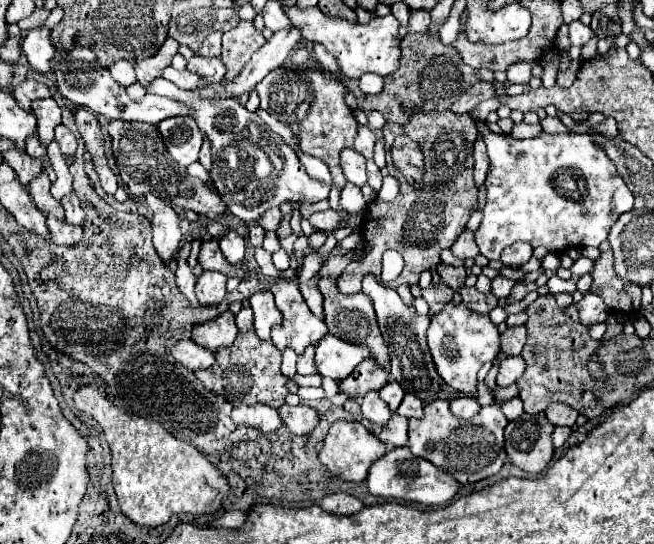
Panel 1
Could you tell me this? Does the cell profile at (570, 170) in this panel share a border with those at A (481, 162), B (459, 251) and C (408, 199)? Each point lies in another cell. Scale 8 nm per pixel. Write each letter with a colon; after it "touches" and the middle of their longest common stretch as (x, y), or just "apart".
A: touches (487, 157)
B: touches (476, 243)
C: touches (475, 129)

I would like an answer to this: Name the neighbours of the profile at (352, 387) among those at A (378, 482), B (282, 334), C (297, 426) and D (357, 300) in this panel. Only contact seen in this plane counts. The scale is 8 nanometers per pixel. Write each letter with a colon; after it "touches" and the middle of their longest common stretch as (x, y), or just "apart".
A: apart
B: apart
C: apart
D: touches (378, 364)

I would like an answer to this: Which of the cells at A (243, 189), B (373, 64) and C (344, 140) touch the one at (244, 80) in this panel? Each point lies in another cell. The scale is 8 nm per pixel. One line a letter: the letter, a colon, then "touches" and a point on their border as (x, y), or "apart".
A: touches (215, 97)
B: touches (299, 31)
C: touches (268, 73)

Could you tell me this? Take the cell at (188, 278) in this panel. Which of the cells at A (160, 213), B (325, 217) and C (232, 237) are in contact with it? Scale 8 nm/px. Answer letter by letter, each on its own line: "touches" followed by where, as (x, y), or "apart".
A: touches (179, 250)
B: apart
C: apart

